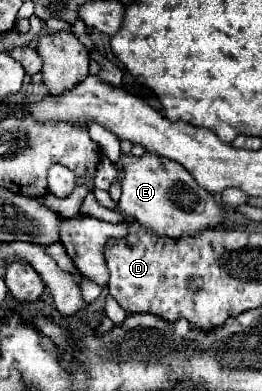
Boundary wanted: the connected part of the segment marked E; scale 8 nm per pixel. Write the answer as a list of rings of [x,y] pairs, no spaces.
[[[120,153],[120,159],[112,163],[108,157],[100,157],[96,163],[96,171],[92,177],[92,187],[90,185],[78,185],[68,197],[52,197],[52,193],[47,193],[44,197],[38,197],[42,205],[48,209],[56,211],[62,217],[72,217],[80,213],[80,205],[86,195],[92,189],[110,189],[114,181],[120,181],[122,197],[118,201],[118,209],[130,217],[134,217],[140,225],[152,229],[158,235],[168,235],[168,237],[180,237],[180,235],[194,235],[206,227],[222,223],[224,217],[224,207],[216,203],[216,199],[204,191],[190,173],[182,165],[176,165],[176,161],[164,161],[164,157],[156,157],[156,153],[144,153],[142,157],[126,155]]]

